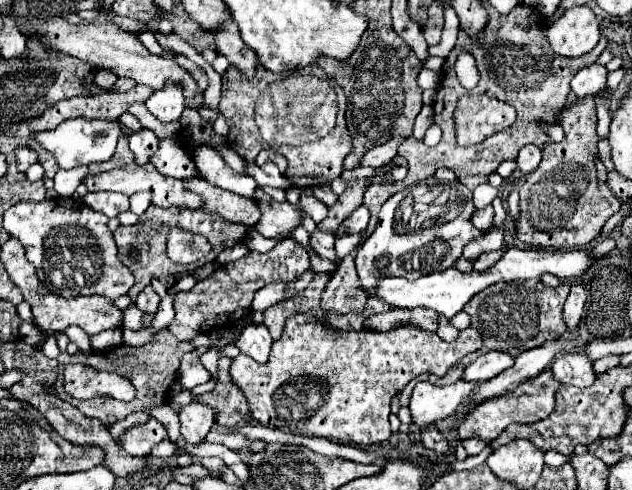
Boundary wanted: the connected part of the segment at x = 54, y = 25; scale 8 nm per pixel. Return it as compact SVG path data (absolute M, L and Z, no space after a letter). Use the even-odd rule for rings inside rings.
M56 17L56 19L48 19L42 27L28 31L28 35L38 35L52 49L64 51L72 57L78 57L86 63L92 63L92 67L96 67L96 69L108 69L118 77L130 77L136 83L148 85L150 89L164 87L166 81L178 81L184 87L186 107L196 109L196 107L204 105L204 95L196 87L196 81L188 75L186 69L176 65L176 61L170 61L170 59L164 59L160 55L150 53L134 33L126 33L120 27L116 27L114 23L96 21L90 25L70 25L66 19Z

